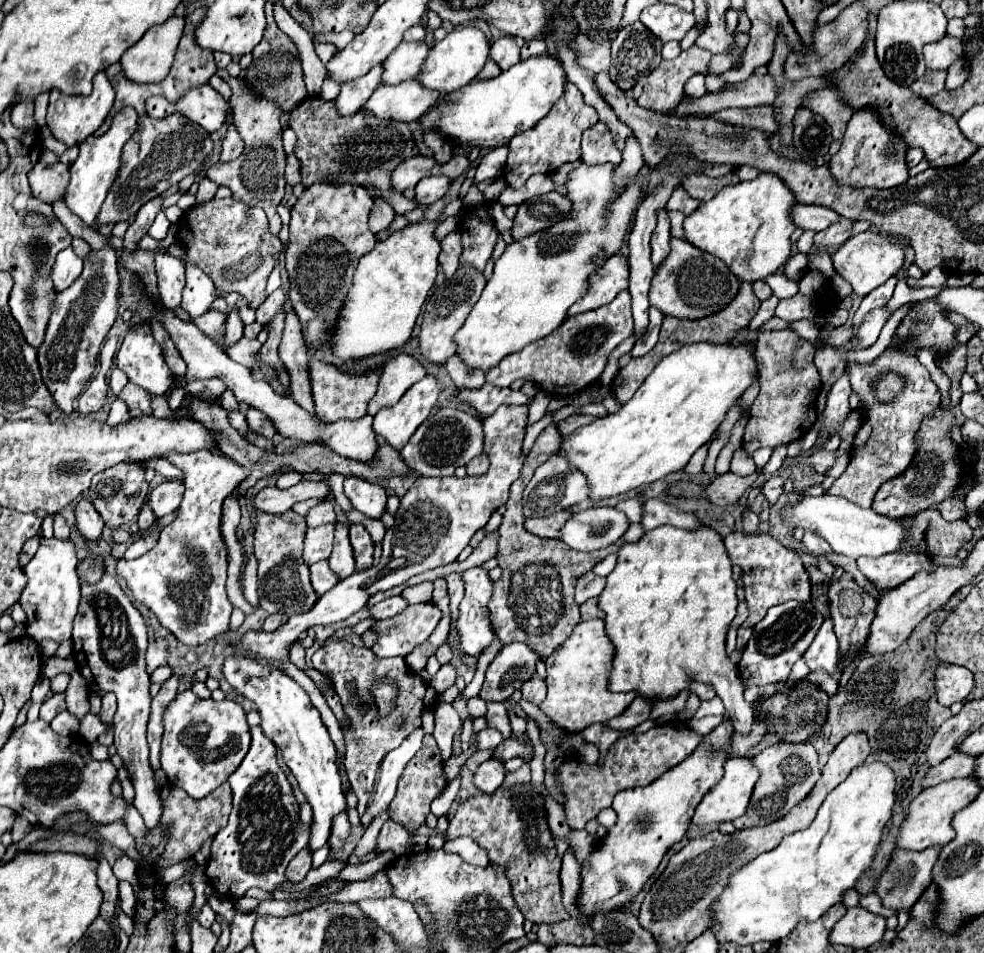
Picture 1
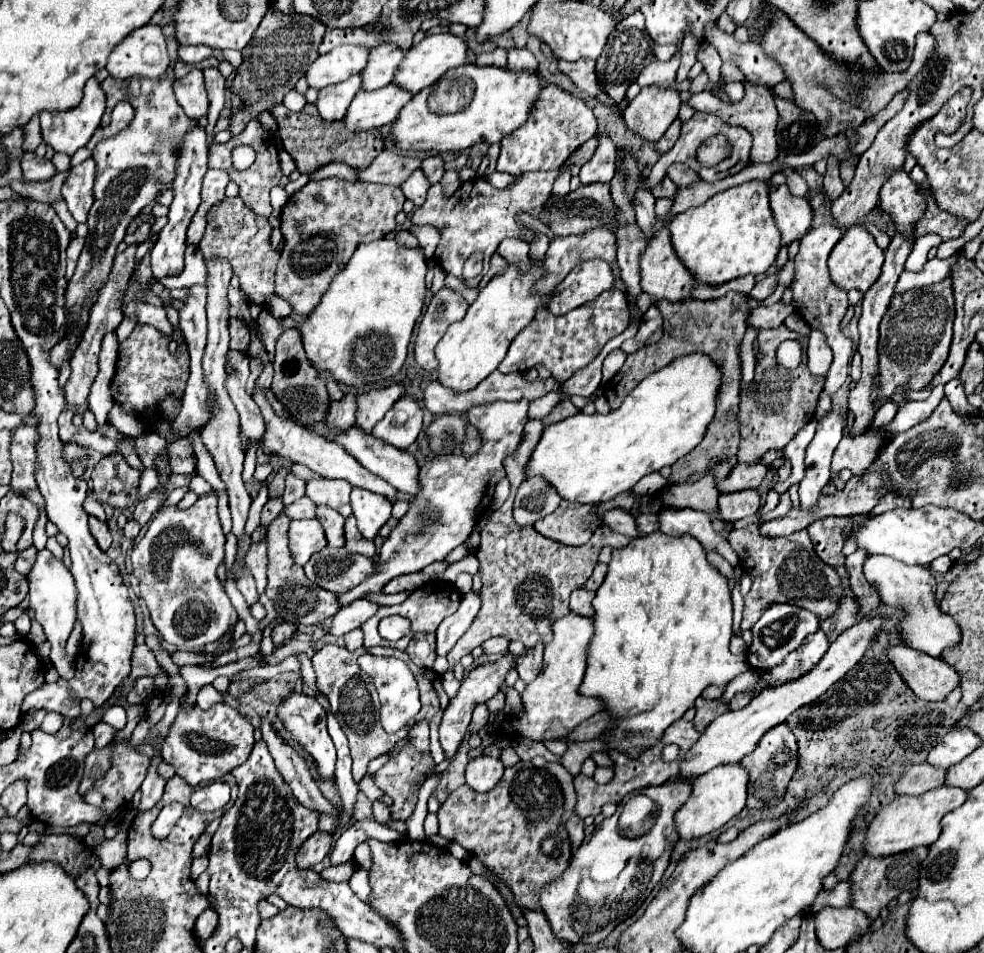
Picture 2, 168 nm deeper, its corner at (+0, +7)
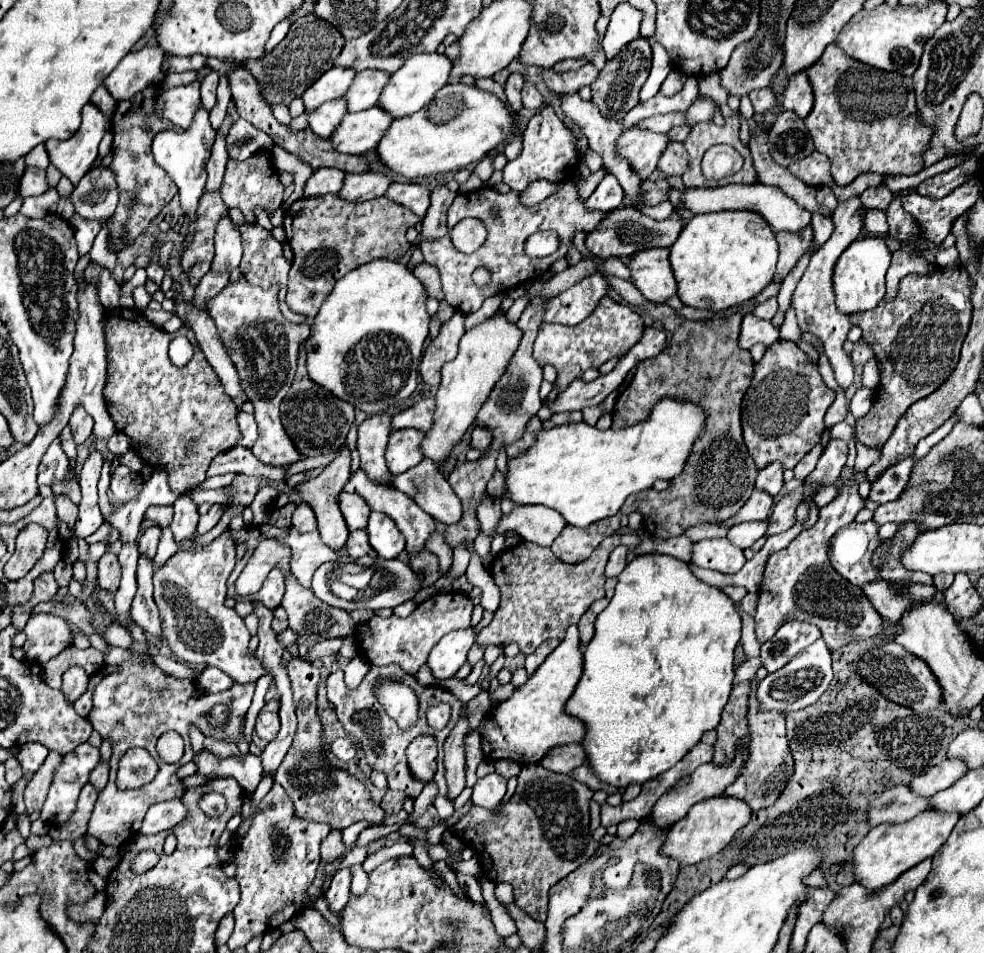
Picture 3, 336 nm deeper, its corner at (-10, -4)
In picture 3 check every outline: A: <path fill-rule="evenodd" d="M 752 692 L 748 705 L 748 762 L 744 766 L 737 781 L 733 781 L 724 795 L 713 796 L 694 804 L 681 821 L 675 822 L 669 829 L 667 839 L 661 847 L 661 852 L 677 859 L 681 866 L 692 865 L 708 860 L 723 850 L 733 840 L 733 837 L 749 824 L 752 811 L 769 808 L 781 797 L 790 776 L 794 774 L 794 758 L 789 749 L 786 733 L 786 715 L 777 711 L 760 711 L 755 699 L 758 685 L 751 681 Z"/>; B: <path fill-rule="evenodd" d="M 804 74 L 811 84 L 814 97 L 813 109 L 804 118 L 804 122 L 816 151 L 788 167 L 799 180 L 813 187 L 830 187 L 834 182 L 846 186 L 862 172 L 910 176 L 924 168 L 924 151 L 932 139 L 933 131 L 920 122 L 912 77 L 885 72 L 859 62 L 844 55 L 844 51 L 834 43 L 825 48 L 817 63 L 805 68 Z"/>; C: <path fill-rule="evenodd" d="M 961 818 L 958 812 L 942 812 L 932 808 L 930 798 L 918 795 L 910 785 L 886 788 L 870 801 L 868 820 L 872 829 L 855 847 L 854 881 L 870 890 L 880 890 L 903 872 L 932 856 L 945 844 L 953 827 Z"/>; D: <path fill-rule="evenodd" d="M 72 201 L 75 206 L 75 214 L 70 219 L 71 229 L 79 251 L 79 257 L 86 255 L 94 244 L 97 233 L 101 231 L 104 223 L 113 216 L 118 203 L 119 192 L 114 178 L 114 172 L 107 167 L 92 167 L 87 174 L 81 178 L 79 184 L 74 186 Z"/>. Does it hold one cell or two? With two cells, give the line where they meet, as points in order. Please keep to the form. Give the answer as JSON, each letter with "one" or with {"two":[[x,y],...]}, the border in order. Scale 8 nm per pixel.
{"A":{"two":[[723,795],[737,796],[752,810]]},"B":{"two":[[816,151],[820,151],[828,159],[830,163],[829,173],[834,181]]},"C":{"two":[[931,808],[920,811],[905,821],[884,821],[872,827]]},"D":{"two":[[75,213],[83,218],[96,219],[103,223]]}}

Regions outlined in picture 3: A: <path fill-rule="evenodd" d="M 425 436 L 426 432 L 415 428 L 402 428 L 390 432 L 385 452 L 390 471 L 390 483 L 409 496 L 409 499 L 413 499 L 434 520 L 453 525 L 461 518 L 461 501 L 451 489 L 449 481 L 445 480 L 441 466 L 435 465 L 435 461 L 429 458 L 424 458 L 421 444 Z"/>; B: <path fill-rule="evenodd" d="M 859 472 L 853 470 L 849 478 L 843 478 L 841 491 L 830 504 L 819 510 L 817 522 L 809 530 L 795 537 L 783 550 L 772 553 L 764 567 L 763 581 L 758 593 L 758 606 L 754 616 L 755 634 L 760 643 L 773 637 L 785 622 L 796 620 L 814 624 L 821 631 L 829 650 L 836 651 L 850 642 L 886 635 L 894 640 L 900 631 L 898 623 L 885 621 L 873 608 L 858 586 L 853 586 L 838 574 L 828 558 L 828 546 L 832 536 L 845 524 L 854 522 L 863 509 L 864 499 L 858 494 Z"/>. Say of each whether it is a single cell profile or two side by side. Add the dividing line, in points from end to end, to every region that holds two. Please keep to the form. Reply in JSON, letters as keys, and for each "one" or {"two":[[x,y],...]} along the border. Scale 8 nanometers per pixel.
{"A":{"two":[[424,458],[407,470],[399,474],[390,475]]},"B":"one"}

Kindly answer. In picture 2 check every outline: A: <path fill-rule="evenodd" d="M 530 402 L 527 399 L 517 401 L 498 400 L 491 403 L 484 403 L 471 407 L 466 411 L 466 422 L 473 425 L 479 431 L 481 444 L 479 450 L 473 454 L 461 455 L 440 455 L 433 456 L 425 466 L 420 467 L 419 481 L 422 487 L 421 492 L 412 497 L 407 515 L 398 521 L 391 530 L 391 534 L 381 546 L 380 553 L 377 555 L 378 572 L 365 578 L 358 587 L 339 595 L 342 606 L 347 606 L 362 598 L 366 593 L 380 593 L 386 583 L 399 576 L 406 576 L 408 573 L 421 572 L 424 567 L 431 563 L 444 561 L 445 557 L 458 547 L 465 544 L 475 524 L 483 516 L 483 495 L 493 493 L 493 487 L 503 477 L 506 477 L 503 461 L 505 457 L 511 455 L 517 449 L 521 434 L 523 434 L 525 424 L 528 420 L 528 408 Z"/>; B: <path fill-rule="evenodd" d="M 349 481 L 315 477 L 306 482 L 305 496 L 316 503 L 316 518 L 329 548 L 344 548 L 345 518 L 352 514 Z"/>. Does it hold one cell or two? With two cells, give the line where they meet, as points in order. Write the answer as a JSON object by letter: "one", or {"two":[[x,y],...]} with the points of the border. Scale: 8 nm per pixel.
{"A":"one","B":{"two":[[316,506],[324,504],[344,518]]}}

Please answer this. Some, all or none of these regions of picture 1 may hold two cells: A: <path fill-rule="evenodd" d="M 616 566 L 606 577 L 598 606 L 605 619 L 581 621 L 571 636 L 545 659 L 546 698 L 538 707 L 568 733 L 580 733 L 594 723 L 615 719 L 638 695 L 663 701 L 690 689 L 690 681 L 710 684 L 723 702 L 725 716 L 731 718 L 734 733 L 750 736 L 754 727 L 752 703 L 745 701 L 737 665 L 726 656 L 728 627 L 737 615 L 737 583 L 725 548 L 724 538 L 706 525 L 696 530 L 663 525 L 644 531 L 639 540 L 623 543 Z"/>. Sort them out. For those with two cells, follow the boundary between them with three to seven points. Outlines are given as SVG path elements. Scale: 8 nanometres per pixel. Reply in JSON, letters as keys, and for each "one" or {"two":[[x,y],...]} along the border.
{"A":{"two":[[605,619],[606,634],[615,648],[608,687],[612,691],[635,690],[638,694]]}}

